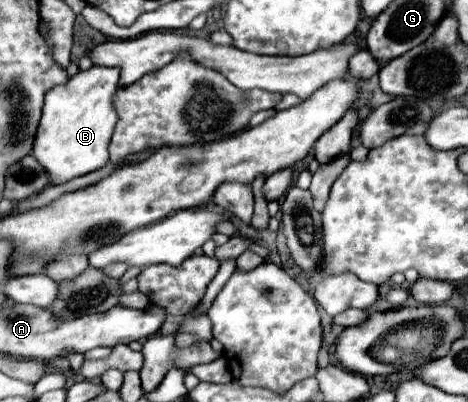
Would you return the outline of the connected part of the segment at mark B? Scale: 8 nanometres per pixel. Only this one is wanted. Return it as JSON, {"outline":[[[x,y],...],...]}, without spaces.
{"outline":[[[92,65],[86,71],[78,71],[66,83],[54,85],[46,93],[44,111],[42,111],[42,119],[40,119],[40,127],[36,133],[36,143],[34,143],[32,155],[48,171],[50,185],[66,183],[68,179],[86,175],[88,171],[96,171],[96,169],[104,167],[104,163],[108,163],[108,143],[110,143],[110,137],[118,123],[118,113],[114,107],[114,95],[118,89],[120,89],[120,75],[116,69],[104,67],[104,65]]]}

